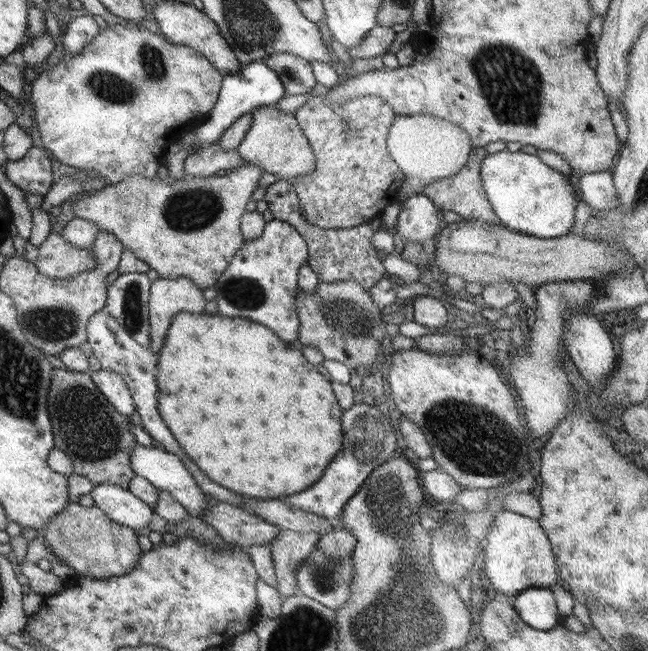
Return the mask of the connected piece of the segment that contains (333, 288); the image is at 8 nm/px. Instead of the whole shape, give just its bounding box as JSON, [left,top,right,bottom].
[294,280,385,373]

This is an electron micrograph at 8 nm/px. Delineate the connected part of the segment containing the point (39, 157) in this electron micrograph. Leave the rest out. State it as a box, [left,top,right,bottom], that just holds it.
[2,146,54,196]

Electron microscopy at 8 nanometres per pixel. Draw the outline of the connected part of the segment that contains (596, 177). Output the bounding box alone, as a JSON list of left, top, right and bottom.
[575,171,618,210]

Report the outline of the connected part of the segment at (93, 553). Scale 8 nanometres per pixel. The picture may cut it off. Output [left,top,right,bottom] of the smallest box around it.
[41,503,143,579]

